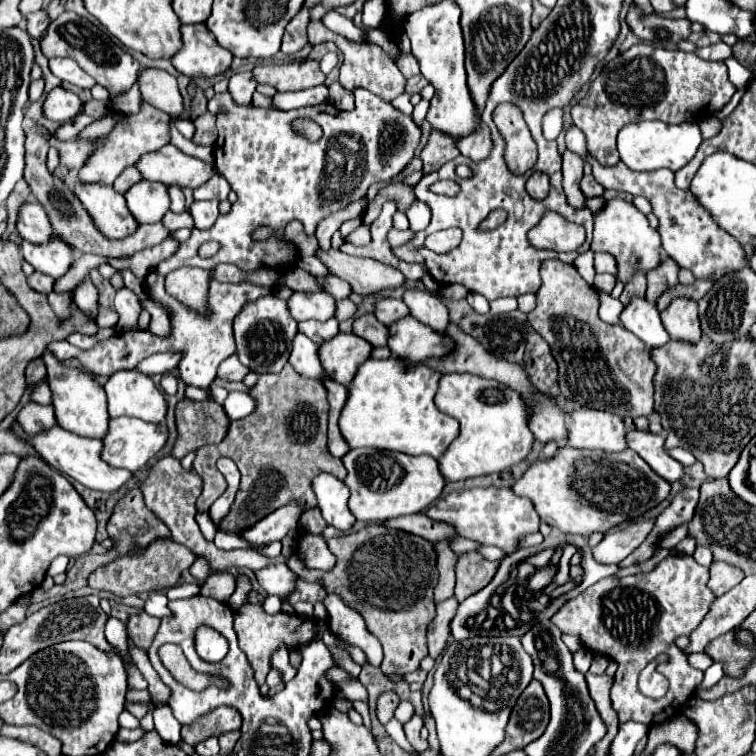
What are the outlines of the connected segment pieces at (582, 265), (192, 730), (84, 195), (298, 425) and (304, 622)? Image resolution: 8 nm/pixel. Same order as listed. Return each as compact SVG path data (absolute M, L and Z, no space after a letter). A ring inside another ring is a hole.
M589 249L589 251L581 253L581 255L575 259L573 265L577 267L579 275L581 275L581 277L595 289L595 285L593 285L593 277L595 277L595 269L593 269L593 251Z
M225 705L225 707L213 709L211 713L201 717L199 721L193 721L191 725L185 725L181 729L181 737L183 737L185 743L195 747L199 741L203 741L211 735L219 737L221 733L235 731L235 729L241 729L241 715L235 707Z
M75 183L75 195L93 217L99 231L109 239L129 237L137 229L137 221L125 205L125 197L115 193L111 185Z
M287 363L279 373L267 373L267 375L259 375L257 383L249 389L249 393L253 393L255 397L255 413L247 415L241 421L233 421L229 425L227 437L221 443L215 445L205 445L203 449L197 451L197 457L193 461L193 469L203 477L203 497L201 503L197 501L197 511L203 511L203 499L209 501L213 499L211 493L215 489L211 489L211 479L217 479L219 475L215 475L215 467L207 467L211 461L215 463L219 457L229 457L235 461L235 465L241 471L241 487L231 511L231 523L237 529L221 529L227 533L239 533L245 527L251 527L253 523L257 523L259 519L263 519L265 515L269 515L271 511L297 501L305 511L313 507L313 491L311 491L311 479L317 473L331 473L337 479L343 479L345 467L341 463L341 459L335 459L329 449L327 449L327 411L329 411L329 403L327 403L327 391L325 387L317 381L317 379L307 379L299 373L295 373L295 369Z
M241 605L233 615L233 625L239 639L239 647L247 655L251 667L255 669L255 681L259 685L265 683L265 677L271 669L269 657L279 647L279 643L283 643L287 649L299 649L313 639L313 631L315 631L315 621L311 617L287 615L287 613L267 615L261 605Z

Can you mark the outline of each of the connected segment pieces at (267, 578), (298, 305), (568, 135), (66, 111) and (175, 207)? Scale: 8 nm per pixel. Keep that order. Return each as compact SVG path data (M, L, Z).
M269 565L267 569L255 571L255 577L269 595L289 595L297 581L295 573L291 573L287 565Z
M295 291L289 299L287 299L287 307L291 317L299 323L299 321L307 321L307 319L317 319L317 321L327 321L329 317L333 317L335 313L335 299L327 293L303 293L303 291Z
M571 125L567 131L565 131L565 143L567 143L567 149L579 153L583 159L587 155L587 145L585 145L585 135L579 127Z
M55 87L47 93L47 101L43 103L43 115L51 121L65 123L77 115L79 107L81 107L81 99L75 93L63 87Z
M179 185L169 187L169 199L171 199L171 211L175 211L175 213L185 211L185 197L183 197L183 191Z

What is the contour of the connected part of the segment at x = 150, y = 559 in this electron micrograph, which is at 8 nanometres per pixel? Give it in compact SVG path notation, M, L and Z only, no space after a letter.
M159 539L153 541L151 545L147 545L143 555L135 555L135 557L117 557L115 561L95 569L89 577L89 587L99 589L99 591L109 591L117 597L127 597L127 595L143 595L143 593L151 593L151 591L167 591L169 587L173 587L181 573L185 569L189 569L189 565L195 561L195 557L191 555L191 551L185 545L179 545L171 539Z

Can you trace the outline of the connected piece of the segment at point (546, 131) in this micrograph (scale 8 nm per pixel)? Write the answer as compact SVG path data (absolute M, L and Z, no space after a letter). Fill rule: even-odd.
M551 109L545 113L543 117L543 137L545 139L555 139L561 129L563 129L563 121L561 121L561 109Z

